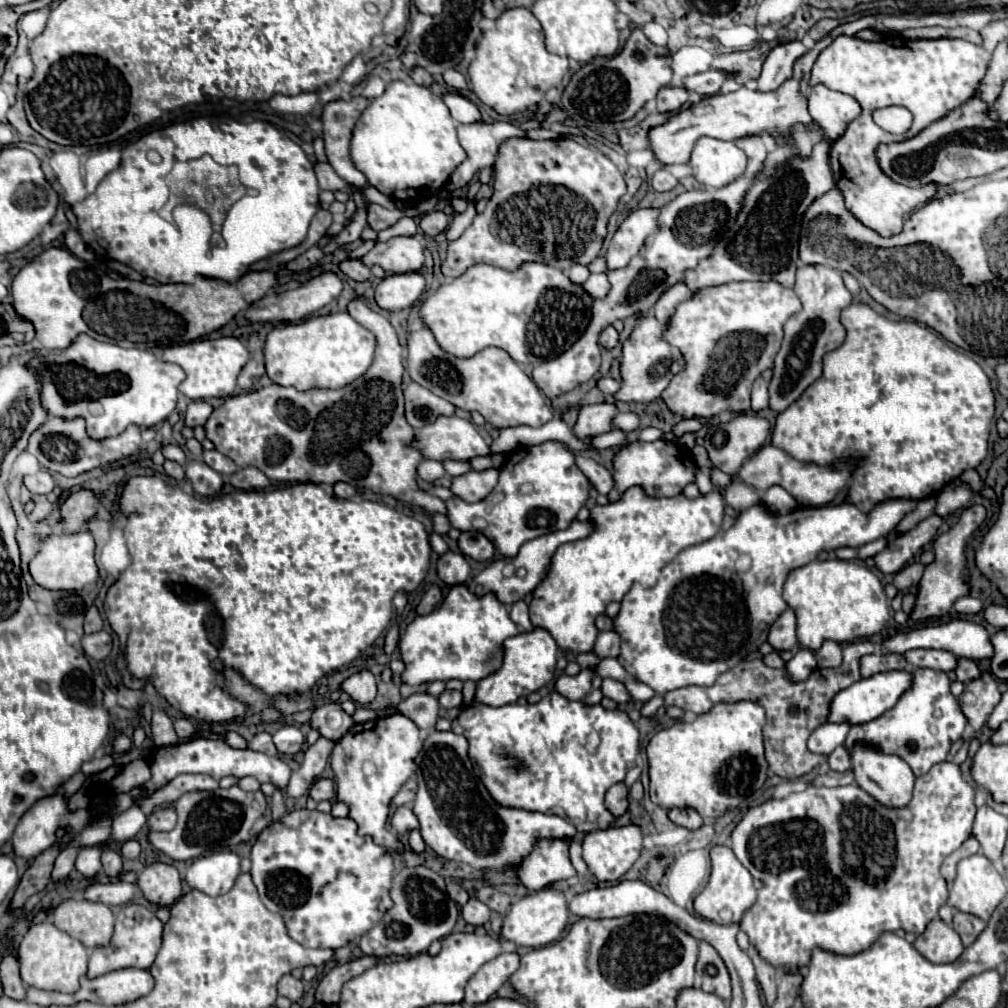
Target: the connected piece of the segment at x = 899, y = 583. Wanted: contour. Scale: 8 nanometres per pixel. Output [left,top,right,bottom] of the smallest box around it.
[893,563,923,591]

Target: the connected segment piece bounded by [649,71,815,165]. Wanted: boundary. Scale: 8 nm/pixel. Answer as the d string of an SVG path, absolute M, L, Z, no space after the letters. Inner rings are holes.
M795 71L795 75L789 81L785 81L779 89L769 91L769 93L741 87L727 95L703 97L697 105L691 105L689 109L673 115L665 125L651 129L649 141L651 141L653 153L657 155L657 159L661 163L675 165L675 163L689 161L697 139L703 135L715 137L715 139L725 139L725 141L737 141L743 137L769 133L773 139L783 139L787 145L793 145L795 143L793 133L795 133L797 123L801 123L809 129L815 129L813 119L809 117L809 111L807 111L807 97L801 91L799 71Z

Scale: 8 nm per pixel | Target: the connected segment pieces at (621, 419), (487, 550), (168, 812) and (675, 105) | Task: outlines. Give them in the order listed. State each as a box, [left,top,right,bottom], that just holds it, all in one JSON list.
[[613,413,639,431],[457,531,495,561],[149,805,177,831],[657,87,689,113]]

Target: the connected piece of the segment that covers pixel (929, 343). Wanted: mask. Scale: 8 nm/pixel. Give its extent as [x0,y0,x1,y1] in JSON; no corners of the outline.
[771,303,995,513]

